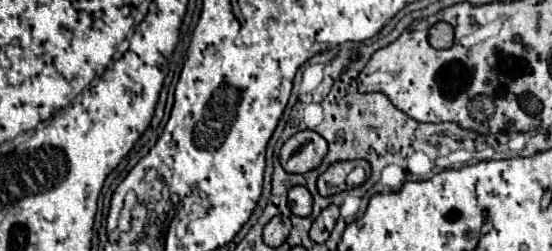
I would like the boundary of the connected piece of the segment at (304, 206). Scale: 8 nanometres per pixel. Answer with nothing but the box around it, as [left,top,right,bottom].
[288,187,312,217]

